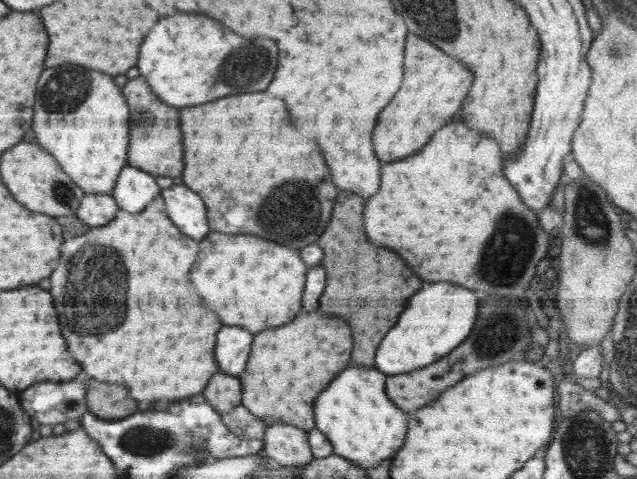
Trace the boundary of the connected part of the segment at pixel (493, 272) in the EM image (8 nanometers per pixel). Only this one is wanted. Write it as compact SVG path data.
M449 123L431 137L431 141L421 149L419 155L382 165L379 190L364 205L364 232L367 240L397 251L403 259L407 259L413 273L417 273L427 283L429 281L451 281L451 283L469 287L471 283L467 283L467 281L515 281L515 283L493 283L495 285L493 293L499 291L499 289L509 289L509 291L519 289L517 293L521 293L521 289L525 289L527 283L533 279L535 267L537 267L539 261L547 255L549 234L539 228L538 214L521 201L517 191L503 175L503 171L501 171L501 145L493 137L483 135L479 131L473 131L463 123Z

